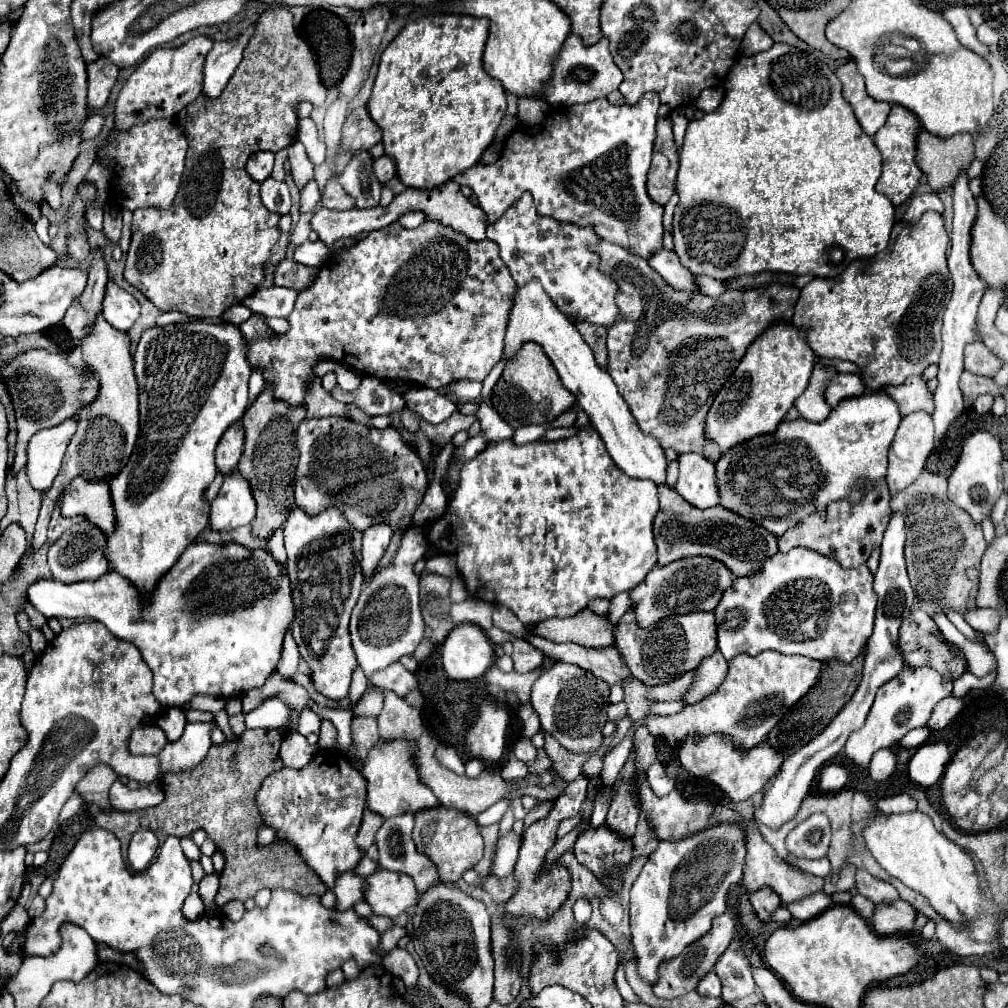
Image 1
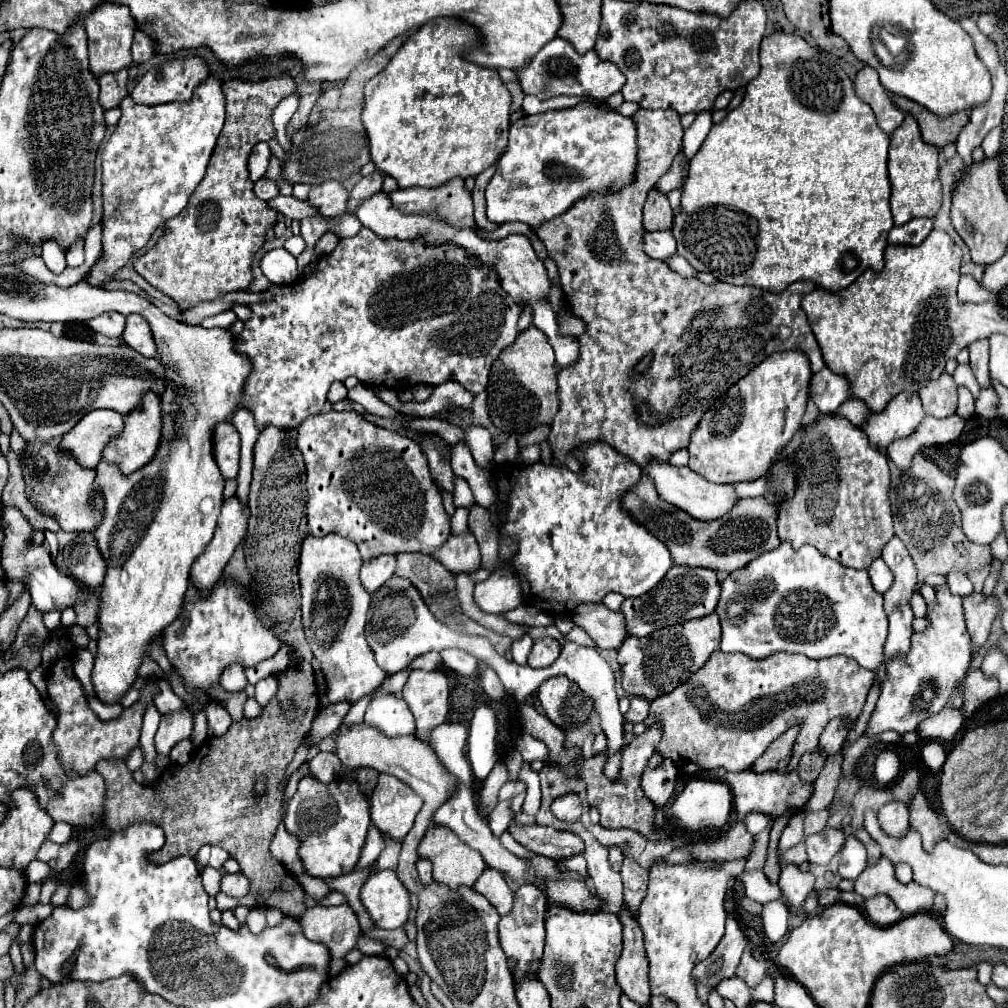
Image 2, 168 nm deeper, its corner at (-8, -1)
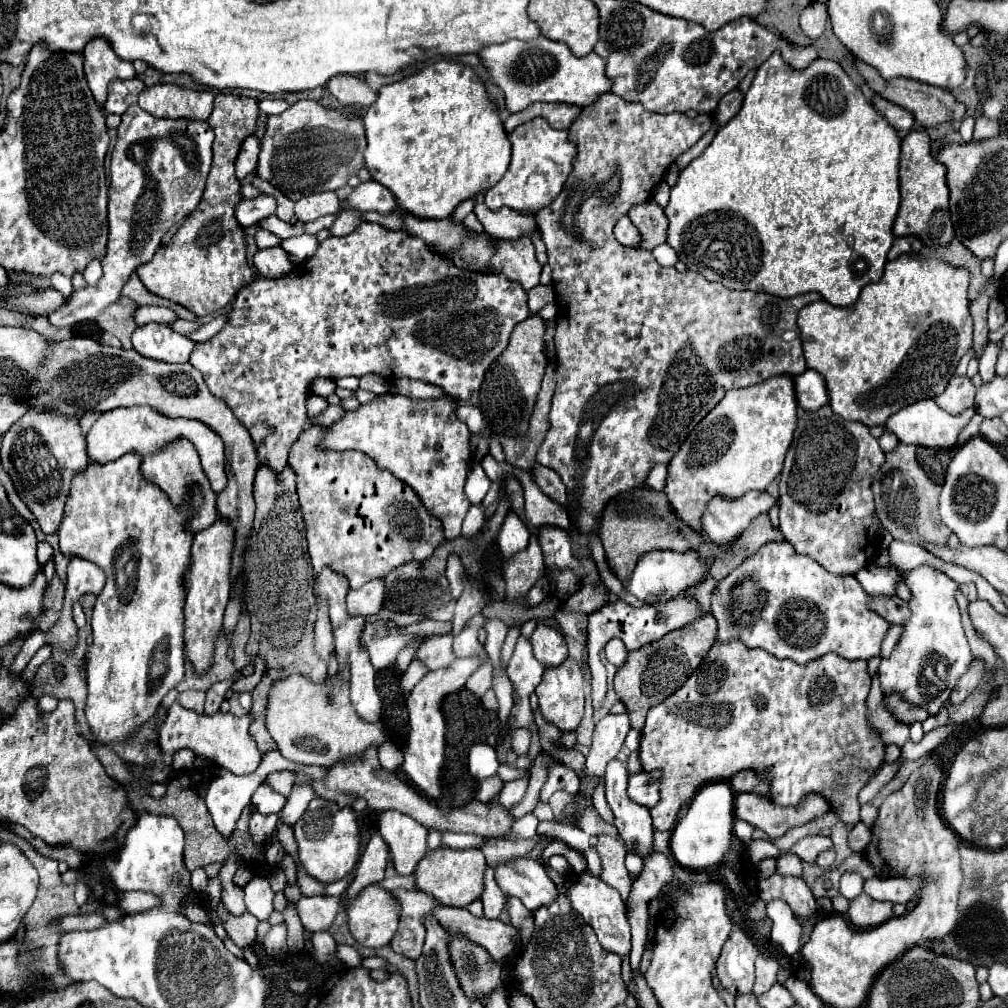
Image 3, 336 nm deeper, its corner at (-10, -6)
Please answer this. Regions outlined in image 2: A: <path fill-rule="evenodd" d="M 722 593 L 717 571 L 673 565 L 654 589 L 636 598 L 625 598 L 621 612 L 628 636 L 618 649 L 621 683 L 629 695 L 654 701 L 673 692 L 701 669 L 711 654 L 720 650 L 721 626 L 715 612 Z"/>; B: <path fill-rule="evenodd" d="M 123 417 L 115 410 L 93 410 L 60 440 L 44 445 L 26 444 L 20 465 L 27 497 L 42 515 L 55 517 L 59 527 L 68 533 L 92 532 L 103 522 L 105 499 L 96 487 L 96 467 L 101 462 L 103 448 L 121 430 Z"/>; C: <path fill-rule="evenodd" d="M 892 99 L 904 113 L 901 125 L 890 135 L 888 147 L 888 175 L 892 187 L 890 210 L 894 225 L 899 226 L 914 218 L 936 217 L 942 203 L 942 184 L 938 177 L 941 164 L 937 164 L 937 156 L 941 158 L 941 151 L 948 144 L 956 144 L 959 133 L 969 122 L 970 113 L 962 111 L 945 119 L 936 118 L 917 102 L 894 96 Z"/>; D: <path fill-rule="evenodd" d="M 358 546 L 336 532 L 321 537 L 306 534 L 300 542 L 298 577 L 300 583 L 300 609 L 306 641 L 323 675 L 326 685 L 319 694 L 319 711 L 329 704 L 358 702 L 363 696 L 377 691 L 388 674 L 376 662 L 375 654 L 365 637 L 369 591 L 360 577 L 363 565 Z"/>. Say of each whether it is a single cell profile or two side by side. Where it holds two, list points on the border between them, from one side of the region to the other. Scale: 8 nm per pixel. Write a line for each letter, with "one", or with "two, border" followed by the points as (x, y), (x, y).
A: two, border (714, 612), (701, 617), (686, 619), (642, 637), (628, 635)
B: two, border (58, 440), (57, 447), (64, 455), (69, 456), (83, 467), (93, 467), (95, 469)
C: two, border (904, 113), (907, 112), (915, 120), (921, 139), (926, 144), (941, 150)
D: one

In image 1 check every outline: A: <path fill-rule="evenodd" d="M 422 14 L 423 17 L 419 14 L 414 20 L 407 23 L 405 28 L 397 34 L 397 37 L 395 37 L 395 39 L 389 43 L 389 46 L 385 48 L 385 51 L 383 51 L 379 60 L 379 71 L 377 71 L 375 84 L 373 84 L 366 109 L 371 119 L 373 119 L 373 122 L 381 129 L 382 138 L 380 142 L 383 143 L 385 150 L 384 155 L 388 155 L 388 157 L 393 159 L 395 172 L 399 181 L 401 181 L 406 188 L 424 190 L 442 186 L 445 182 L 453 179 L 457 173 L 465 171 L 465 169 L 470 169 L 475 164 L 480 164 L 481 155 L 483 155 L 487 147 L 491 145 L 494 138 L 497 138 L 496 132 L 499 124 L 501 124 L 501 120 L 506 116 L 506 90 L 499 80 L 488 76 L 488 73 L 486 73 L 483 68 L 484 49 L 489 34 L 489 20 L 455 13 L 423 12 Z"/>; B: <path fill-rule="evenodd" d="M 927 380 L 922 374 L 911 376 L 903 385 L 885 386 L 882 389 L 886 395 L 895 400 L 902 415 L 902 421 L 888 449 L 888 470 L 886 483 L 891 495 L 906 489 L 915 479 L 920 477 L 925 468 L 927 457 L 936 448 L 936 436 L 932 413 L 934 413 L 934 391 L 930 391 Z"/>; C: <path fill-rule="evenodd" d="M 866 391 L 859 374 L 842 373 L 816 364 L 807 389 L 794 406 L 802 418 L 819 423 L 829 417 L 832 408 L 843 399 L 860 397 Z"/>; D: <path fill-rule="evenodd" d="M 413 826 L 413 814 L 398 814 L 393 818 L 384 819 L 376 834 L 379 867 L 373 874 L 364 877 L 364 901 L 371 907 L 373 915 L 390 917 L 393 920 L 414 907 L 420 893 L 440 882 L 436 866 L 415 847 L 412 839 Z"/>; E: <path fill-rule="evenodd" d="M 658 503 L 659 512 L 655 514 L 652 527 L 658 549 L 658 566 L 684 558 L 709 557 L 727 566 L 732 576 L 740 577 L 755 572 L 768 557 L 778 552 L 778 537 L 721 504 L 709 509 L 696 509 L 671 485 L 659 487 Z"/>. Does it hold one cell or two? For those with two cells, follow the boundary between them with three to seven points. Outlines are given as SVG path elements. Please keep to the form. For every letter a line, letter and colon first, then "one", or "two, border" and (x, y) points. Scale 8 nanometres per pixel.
A: one
B: two, border (931, 415), (925, 410), (917, 410), (902, 417)
C: two, border (838, 372), (826, 383), (822, 390), (822, 396), (831, 408)
D: two, border (379, 867), (404, 872), (414, 883), (419, 893)
E: one

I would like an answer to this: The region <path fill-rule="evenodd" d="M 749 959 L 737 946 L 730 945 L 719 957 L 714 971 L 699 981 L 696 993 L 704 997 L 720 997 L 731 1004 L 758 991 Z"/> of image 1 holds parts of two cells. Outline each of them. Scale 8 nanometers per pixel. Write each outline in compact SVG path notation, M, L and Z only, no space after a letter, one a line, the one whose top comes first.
M730 945L719 957L714 972L722 984L721 1000L731 1004L758 991L749 959L737 946Z
M714 971L707 973L697 984L696 993L704 997L720 997L722 993L722 984L719 976L717 976Z

